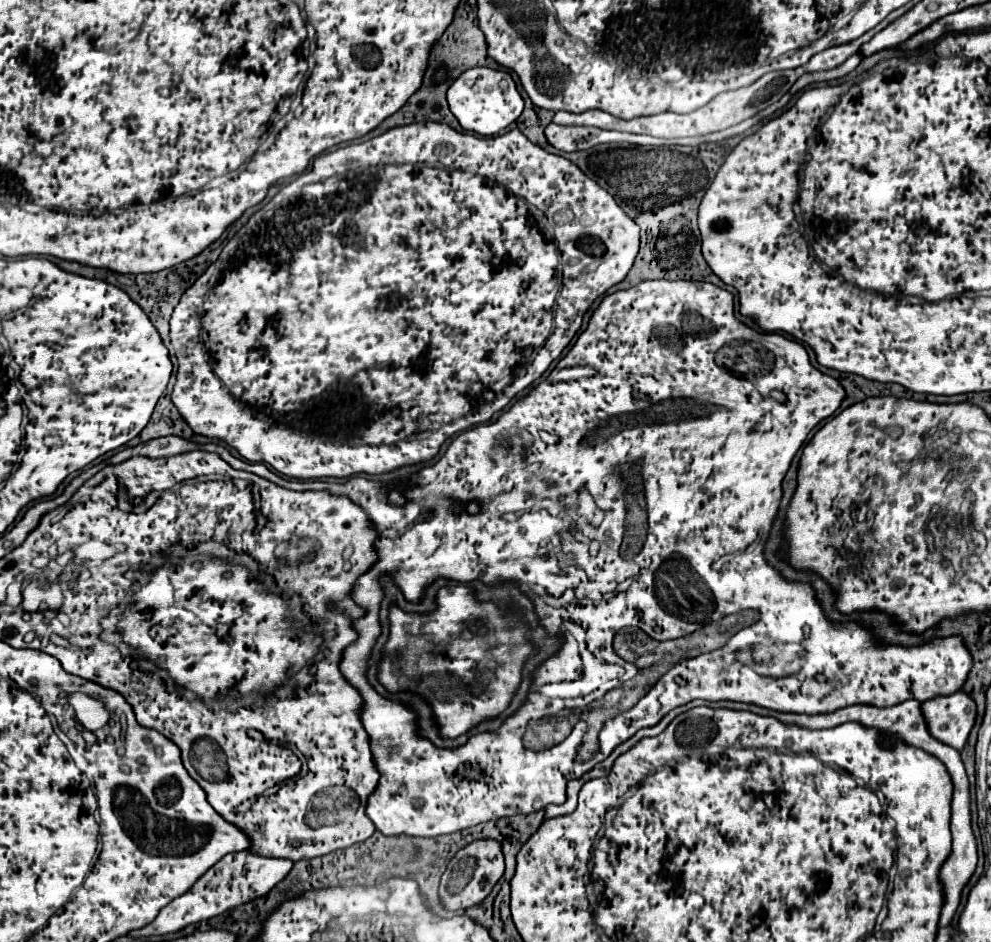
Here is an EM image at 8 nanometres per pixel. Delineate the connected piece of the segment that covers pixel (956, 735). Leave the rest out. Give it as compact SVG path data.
M963 690L921 704L921 714L933 738L961 750L975 724L975 702Z

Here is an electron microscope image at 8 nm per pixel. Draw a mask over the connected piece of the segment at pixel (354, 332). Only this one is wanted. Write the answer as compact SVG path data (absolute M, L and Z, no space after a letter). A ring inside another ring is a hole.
M443 122L397 126L367 142L353 142L341 150L315 158L313 166L303 176L281 188L271 202L249 218L249 222L225 244L219 258L185 290L171 316L171 342L179 360L171 400L195 434L219 438L235 448L245 460L269 464L279 474L297 480L349 478L353 474L375 476L393 472L401 466L427 462L437 456L441 444L449 436L463 432L469 426L489 422L493 414L501 412L519 392L539 380L577 334L583 314L591 304L611 286L625 280L637 252L639 226L619 208L615 198L567 158L549 154L529 142L521 130L515 128L501 136L475 136L461 134ZM297 216L325 216L319 236L305 242L301 232L285 234L285 224L297 224ZM367 402L375 402L377 408L385 408L387 414L367 422Z

